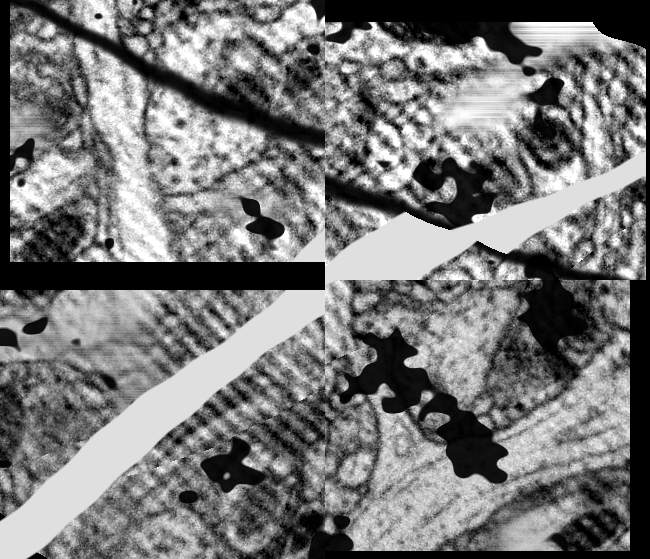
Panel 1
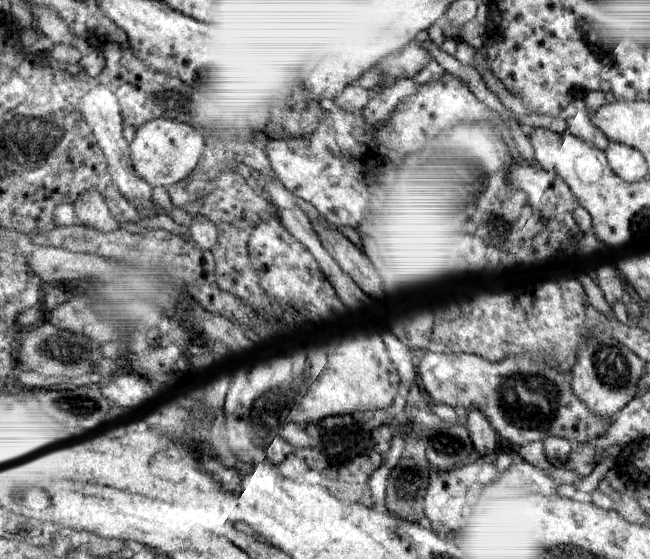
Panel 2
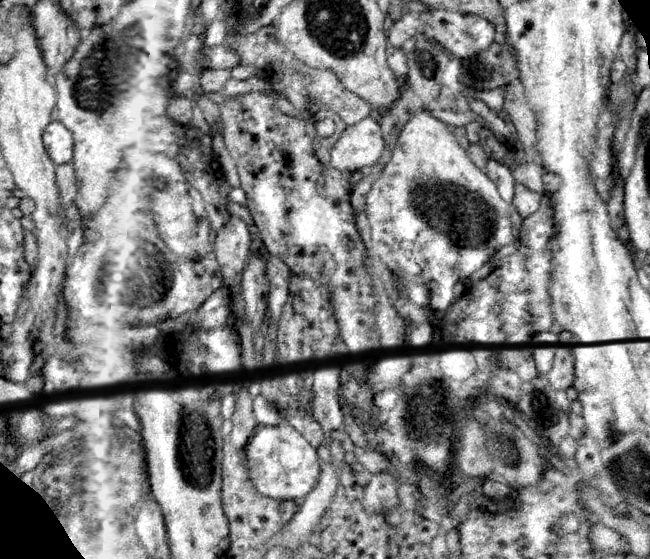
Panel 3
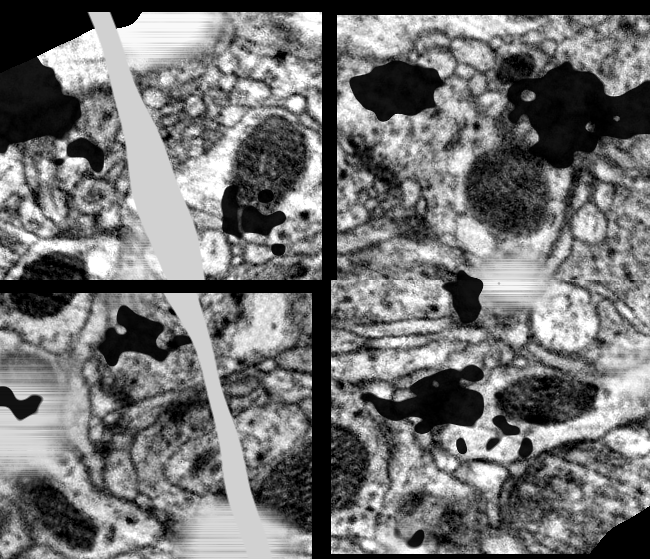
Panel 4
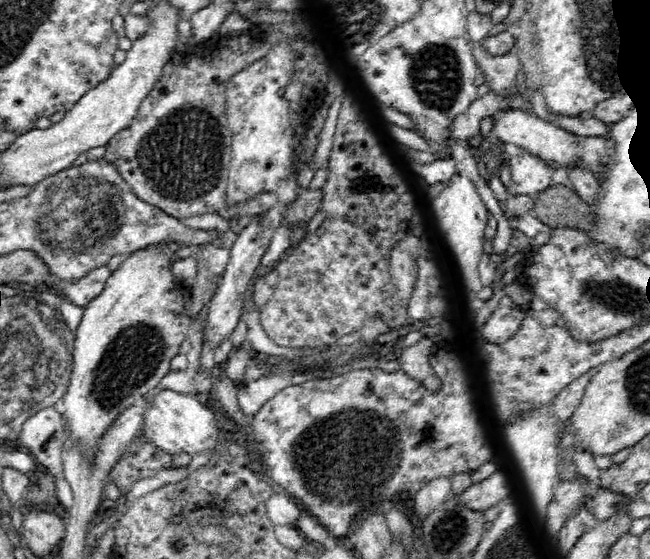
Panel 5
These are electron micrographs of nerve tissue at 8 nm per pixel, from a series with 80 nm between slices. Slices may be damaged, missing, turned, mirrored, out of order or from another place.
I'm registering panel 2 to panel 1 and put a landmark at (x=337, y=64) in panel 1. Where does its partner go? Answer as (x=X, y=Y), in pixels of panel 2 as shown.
(x=577, y=203)

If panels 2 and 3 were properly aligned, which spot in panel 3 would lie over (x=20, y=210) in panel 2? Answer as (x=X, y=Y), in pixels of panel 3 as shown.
(x=417, y=557)

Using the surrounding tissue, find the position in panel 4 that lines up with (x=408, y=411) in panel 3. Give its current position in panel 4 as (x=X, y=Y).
(x=509, y=208)

